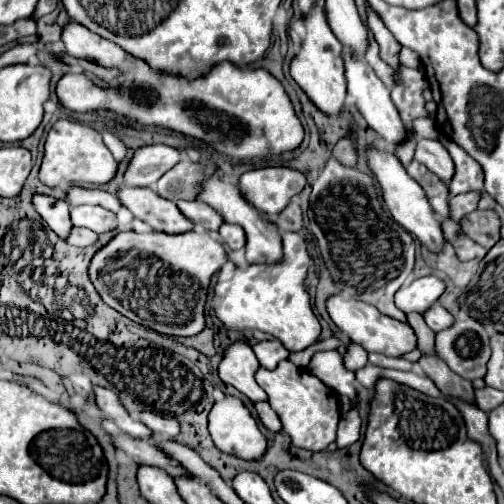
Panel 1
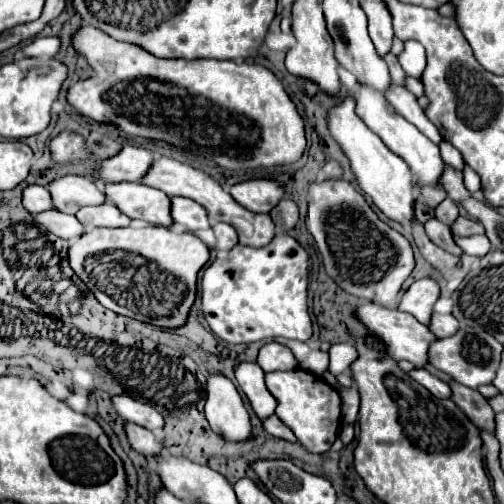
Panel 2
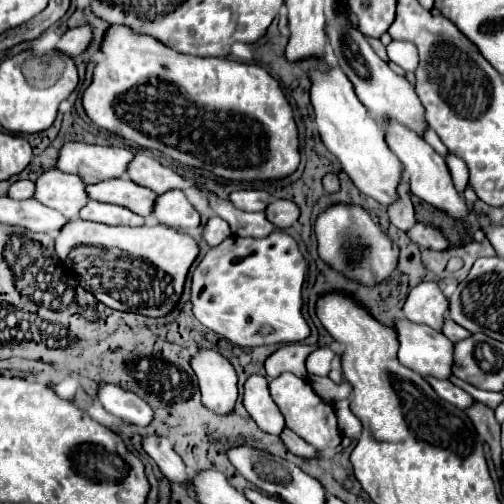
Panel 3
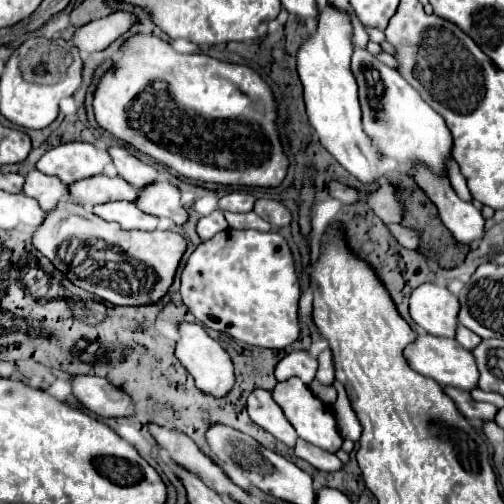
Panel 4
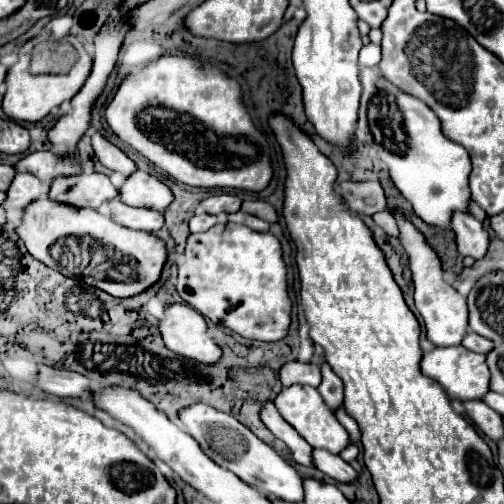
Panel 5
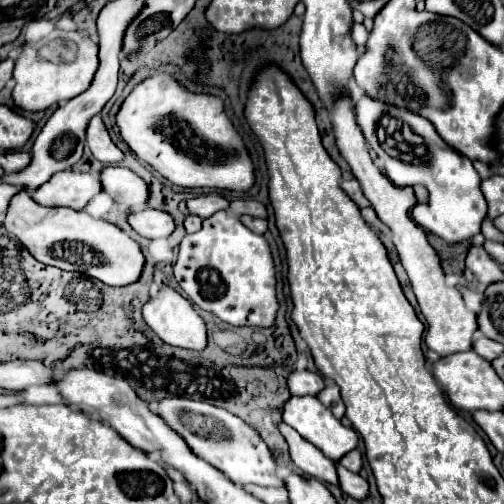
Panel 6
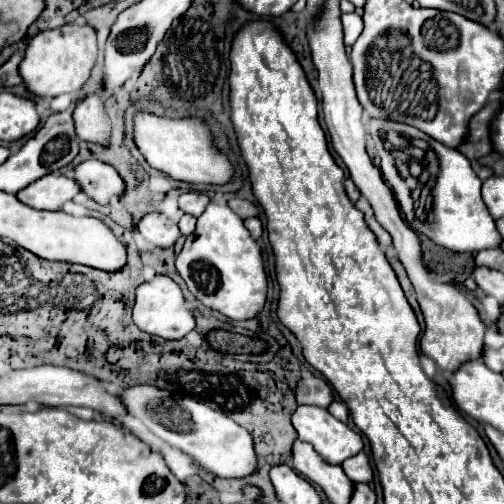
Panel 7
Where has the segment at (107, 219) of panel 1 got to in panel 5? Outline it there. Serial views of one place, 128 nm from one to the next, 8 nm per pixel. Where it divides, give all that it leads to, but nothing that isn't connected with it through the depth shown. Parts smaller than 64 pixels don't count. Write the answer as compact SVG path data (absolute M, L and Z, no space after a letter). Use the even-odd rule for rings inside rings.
M116 200L112 204L112 218L130 230L158 232L164 226L164 212L152 212L148 208L132 208Z

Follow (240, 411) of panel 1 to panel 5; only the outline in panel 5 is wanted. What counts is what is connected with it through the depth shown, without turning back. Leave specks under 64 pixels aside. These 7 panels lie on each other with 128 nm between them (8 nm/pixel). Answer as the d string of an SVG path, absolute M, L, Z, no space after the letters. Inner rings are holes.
M168 304L158 324L168 350L194 362L214 364L220 360L220 348L206 334L206 320L188 304Z

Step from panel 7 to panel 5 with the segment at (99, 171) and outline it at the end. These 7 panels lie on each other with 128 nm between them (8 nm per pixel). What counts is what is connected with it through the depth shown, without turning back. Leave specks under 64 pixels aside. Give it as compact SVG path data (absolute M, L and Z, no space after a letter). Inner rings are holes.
M136 170L134 176L126 178L126 182L118 188L118 192L122 202L126 202L128 206L152 210L166 210L174 198L166 184L162 184L158 178L142 170Z

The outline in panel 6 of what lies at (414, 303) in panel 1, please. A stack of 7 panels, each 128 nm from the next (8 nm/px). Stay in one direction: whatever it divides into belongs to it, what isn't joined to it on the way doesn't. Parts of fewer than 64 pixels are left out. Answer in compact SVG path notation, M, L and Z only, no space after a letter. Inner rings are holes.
M336 92L332 102L330 102L330 114L332 114L332 132L336 138L336 146L342 154L342 158L348 162L352 174L356 176L356 180L362 186L364 196L370 200L372 208L376 210L378 218L392 230L392 242L398 250L400 262L404 266L404 270L408 272L412 290L418 298L418 306L420 312L426 318L428 330L426 330L426 346L428 350L434 350L438 356L450 356L456 352L464 352L470 350L474 344L474 332L478 330L476 324L476 314L470 312L464 304L462 294L452 288L446 286L444 282L444 272L440 268L440 260L436 250L428 244L426 240L426 232L414 224L414 220L410 218L410 208L416 204L416 196L412 192L412 188L398 188L394 186L372 162L368 148L366 148L366 138L360 132L358 124L356 124L356 114L354 114L354 100L350 98L350 94L346 92Z

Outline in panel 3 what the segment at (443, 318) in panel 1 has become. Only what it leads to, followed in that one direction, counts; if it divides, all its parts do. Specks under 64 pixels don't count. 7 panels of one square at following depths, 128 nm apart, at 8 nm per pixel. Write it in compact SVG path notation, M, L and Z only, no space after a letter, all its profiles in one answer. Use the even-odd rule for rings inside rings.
M450 318L444 322L442 332L444 332L452 342L456 342L456 340L464 340L464 338L468 338L468 334L470 334L468 330L460 328L460 326L458 326L454 320L450 320Z

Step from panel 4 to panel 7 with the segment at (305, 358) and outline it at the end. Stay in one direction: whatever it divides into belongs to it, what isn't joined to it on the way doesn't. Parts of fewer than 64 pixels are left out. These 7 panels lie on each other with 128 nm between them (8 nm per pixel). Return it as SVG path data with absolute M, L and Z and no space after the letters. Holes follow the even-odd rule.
M302 378L296 384L298 404L312 404L318 408L328 408L334 402L334 392L324 378Z

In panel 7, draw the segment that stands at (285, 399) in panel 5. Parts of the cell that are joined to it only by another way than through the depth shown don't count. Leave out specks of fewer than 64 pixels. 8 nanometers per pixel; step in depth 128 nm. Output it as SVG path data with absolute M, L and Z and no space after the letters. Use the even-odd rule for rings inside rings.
M298 406L292 424L298 438L312 444L328 464L342 464L346 458L362 452L364 442L358 432L336 420L328 410L318 406Z

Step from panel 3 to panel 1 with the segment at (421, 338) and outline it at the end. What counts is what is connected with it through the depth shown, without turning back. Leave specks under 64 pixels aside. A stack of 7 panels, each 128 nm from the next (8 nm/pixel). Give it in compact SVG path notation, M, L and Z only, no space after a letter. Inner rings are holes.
M336 294L328 300L328 314L334 320L334 324L350 336L352 342L360 344L368 352L380 352L392 358L398 358L402 354L408 354L416 348L416 334L408 322L392 320L390 316L384 316L378 308L372 308L372 304L364 304L360 300L346 298L342 294Z

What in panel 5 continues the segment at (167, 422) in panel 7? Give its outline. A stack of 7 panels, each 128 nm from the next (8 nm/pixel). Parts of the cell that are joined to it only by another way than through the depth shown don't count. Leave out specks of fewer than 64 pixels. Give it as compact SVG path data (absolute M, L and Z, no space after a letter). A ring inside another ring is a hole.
M198 402L198 404L184 406L178 412L178 418L180 418L184 430L200 444L200 448L206 452L208 458L212 458L216 464L228 468L230 472L234 472L248 486L258 486L260 490L266 490L288 502L302 500L300 474L288 462L284 462L268 444L260 442L258 436L252 434L250 428L240 424L234 416Z

